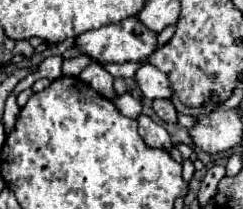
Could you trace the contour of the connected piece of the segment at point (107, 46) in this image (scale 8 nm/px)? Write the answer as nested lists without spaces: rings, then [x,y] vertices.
[[[127,17],[119,23],[111,23],[93,31],[85,31],[83,35],[77,37],[77,47],[89,55],[95,61],[101,63],[127,63],[127,61],[135,61],[135,63],[145,63],[149,59],[149,55],[153,55],[157,51],[157,33],[149,31],[137,17]]]

